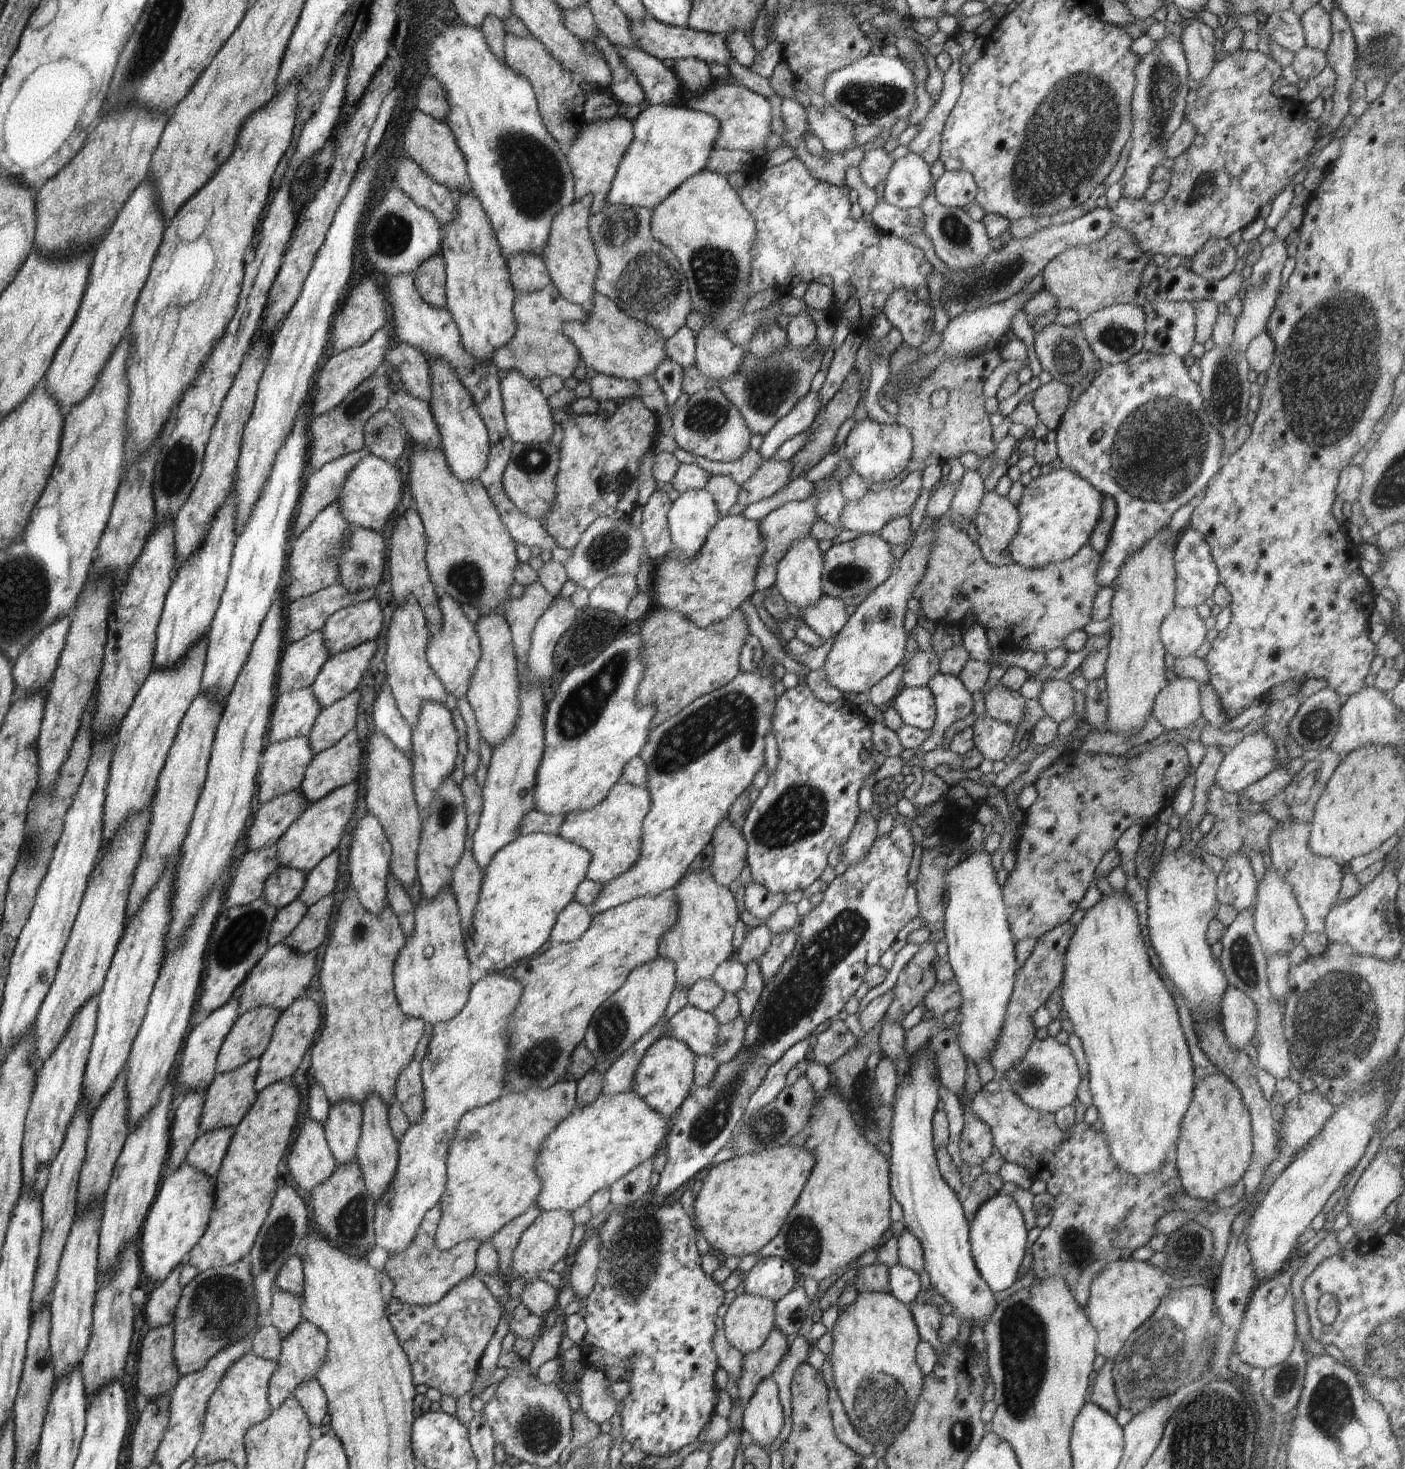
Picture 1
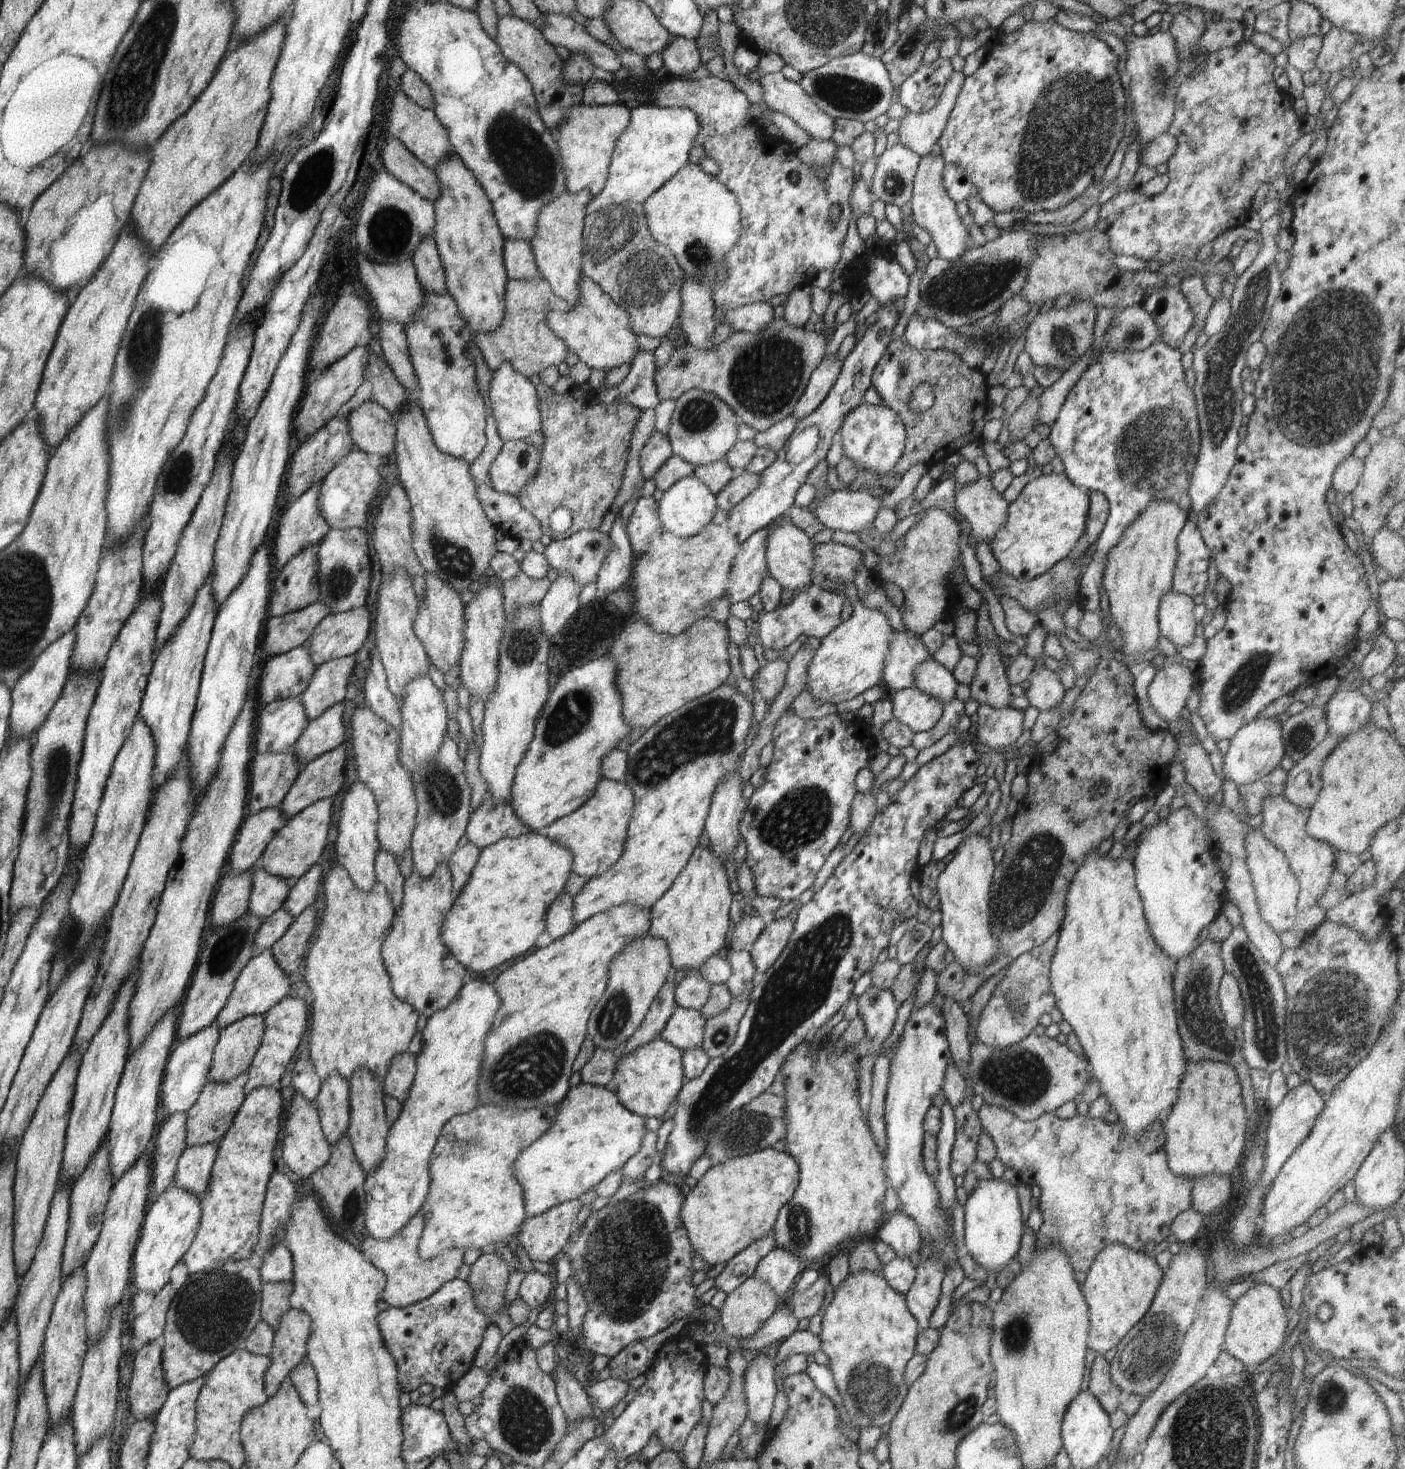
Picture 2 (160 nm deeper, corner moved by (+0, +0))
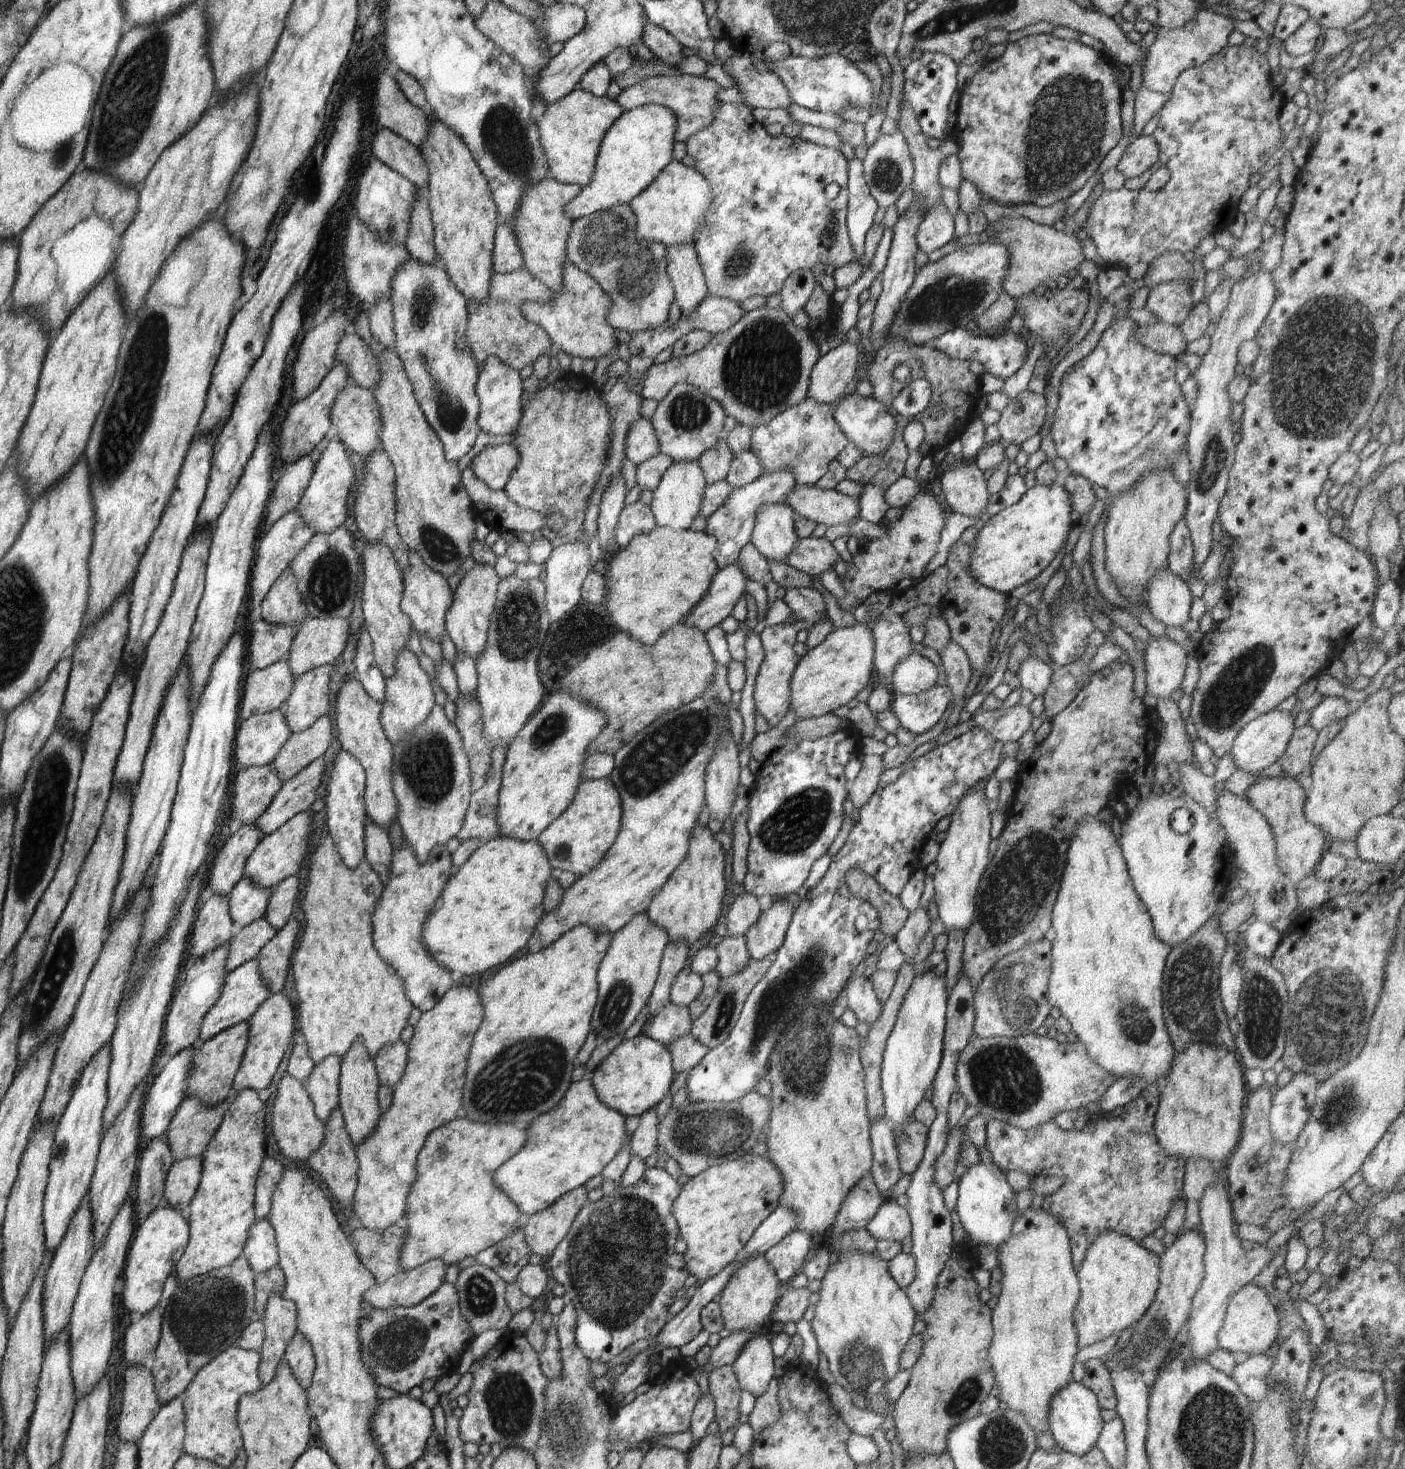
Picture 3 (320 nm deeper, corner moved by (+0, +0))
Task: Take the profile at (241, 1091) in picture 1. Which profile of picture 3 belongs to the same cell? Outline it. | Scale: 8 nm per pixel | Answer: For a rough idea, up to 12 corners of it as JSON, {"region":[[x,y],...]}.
{"region":[[234,1094],[184,1098],[164,1136],[173,1162],[200,1157]]}

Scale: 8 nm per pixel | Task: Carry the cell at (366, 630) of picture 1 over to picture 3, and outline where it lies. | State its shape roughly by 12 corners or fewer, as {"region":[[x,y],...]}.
{"region":[[306,618],[286,658],[297,677],[332,665],[346,619]]}

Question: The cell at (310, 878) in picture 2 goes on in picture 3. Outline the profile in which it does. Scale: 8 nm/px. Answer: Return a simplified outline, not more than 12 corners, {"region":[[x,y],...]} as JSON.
{"region":[[298,878],[270,888],[264,918],[276,932],[291,919]]}

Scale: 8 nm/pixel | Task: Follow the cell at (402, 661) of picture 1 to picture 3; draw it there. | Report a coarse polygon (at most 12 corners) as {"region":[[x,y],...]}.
{"region":[[388,546],[362,552],[364,630],[393,677],[410,638],[403,579]]}

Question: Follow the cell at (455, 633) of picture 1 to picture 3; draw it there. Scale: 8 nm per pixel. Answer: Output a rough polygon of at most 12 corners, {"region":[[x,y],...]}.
{"region":[[410,549],[401,609],[440,643],[452,602],[446,578]]}

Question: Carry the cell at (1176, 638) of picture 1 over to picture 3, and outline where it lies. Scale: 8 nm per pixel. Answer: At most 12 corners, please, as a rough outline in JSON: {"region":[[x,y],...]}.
{"region":[[1170,569],[1148,581],[1145,604],[1165,627],[1182,629],[1192,601]]}

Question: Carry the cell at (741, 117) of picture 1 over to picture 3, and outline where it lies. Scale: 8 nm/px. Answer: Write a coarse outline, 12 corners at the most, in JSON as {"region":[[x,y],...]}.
{"region":[[656,75],[620,91],[625,110],[655,104],[676,117],[673,140],[711,125],[721,86]]}

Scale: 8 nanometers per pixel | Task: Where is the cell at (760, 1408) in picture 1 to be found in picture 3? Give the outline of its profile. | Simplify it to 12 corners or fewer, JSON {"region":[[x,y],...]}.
{"region":[[749,1338],[732,1364],[742,1390],[762,1396],[776,1376],[771,1341]]}

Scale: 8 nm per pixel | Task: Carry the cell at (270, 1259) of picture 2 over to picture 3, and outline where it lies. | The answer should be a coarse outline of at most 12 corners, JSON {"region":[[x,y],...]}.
{"region":[[268,1219],[252,1223],[242,1256],[255,1273],[278,1267]]}

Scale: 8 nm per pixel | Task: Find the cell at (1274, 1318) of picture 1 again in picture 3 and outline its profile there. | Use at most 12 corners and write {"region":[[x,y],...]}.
{"region":[[1266,1291],[1230,1297],[1218,1346],[1238,1358],[1265,1353],[1280,1328]]}

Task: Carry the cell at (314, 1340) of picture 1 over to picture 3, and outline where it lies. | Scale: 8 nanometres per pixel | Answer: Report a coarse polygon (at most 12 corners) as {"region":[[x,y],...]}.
{"region":[[272,1293],[264,1316],[259,1377],[274,1378],[297,1328],[294,1301]]}

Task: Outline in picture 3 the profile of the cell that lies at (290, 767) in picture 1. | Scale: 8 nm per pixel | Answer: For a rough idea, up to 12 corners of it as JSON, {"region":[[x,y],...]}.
{"region":[[270,764],[230,781],[231,820],[252,825],[283,784]]}

